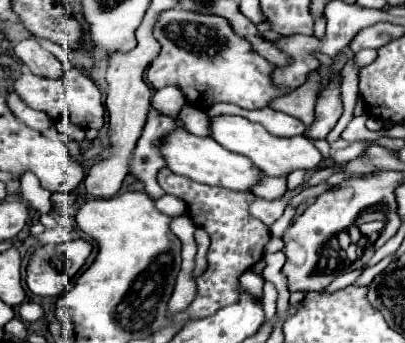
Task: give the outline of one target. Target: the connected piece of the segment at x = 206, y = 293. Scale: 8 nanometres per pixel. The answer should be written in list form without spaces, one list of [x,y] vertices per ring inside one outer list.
[[[169,168],[159,170],[157,182],[165,192],[175,194],[181,200],[185,198],[189,218],[195,222],[195,226],[203,228],[211,236],[211,246],[207,252],[209,266],[197,278],[197,298],[191,302],[189,308],[173,314],[169,320],[171,324],[167,324],[167,326],[181,324],[189,318],[205,318],[223,306],[239,302],[239,294],[241,294],[239,276],[245,270],[253,268],[263,258],[263,248],[271,238],[269,228],[261,220],[257,220],[249,214],[249,204],[255,200],[255,196],[251,192],[227,192],[225,188],[203,186],[185,176],[173,174]]]

